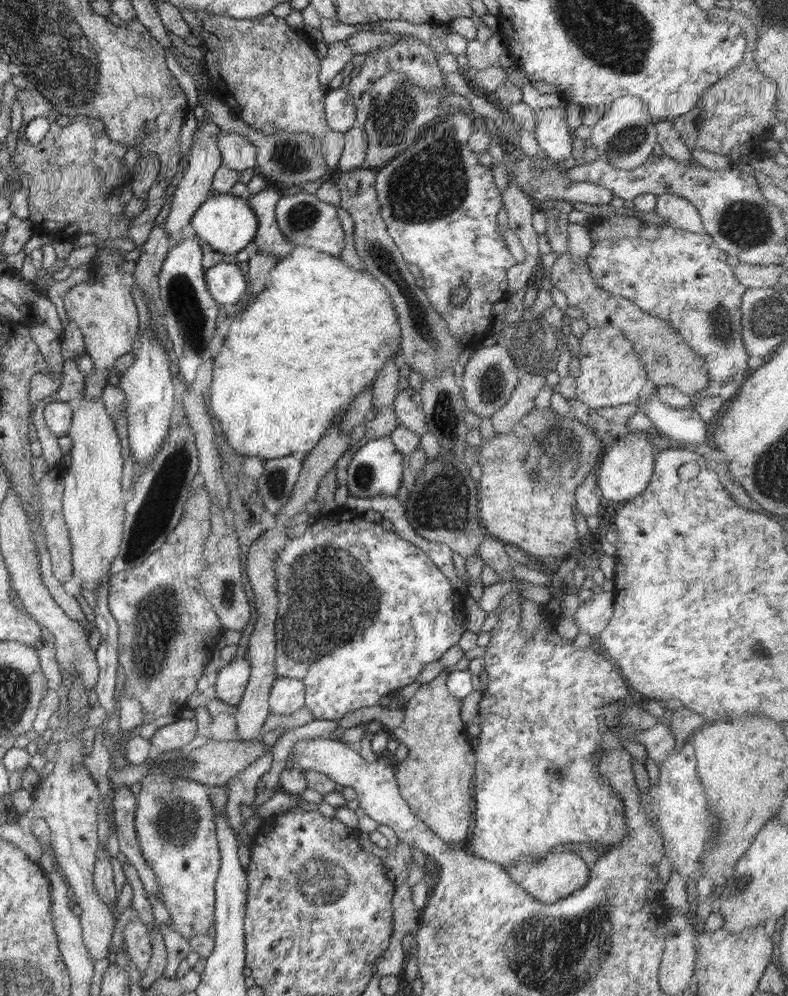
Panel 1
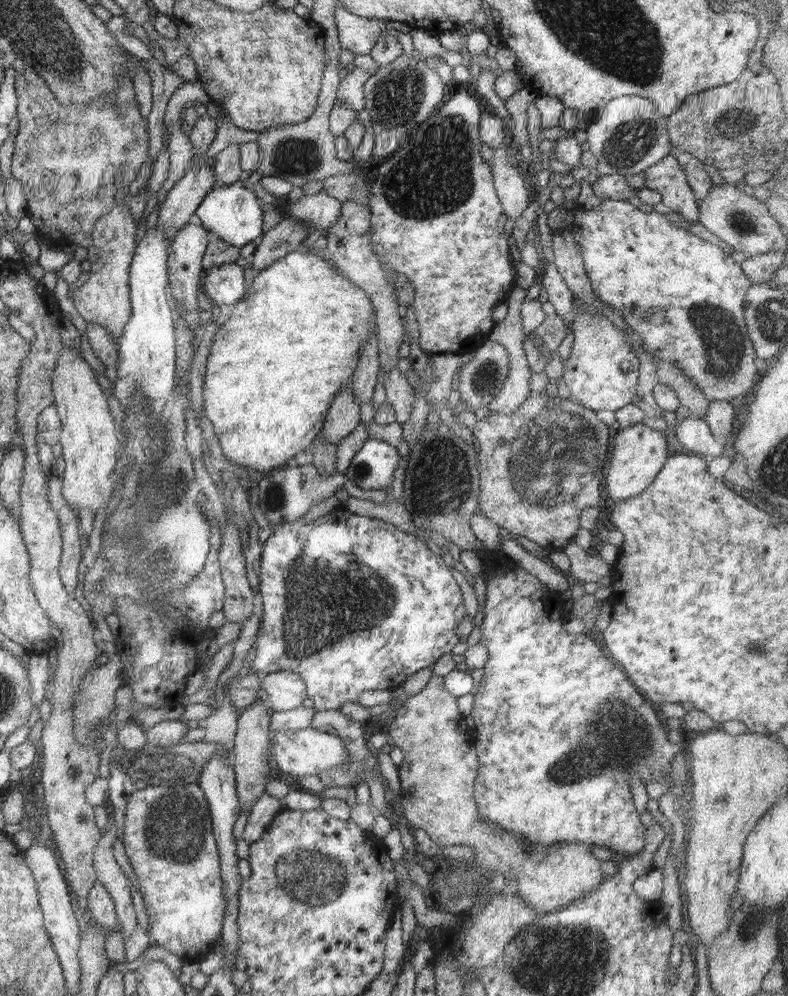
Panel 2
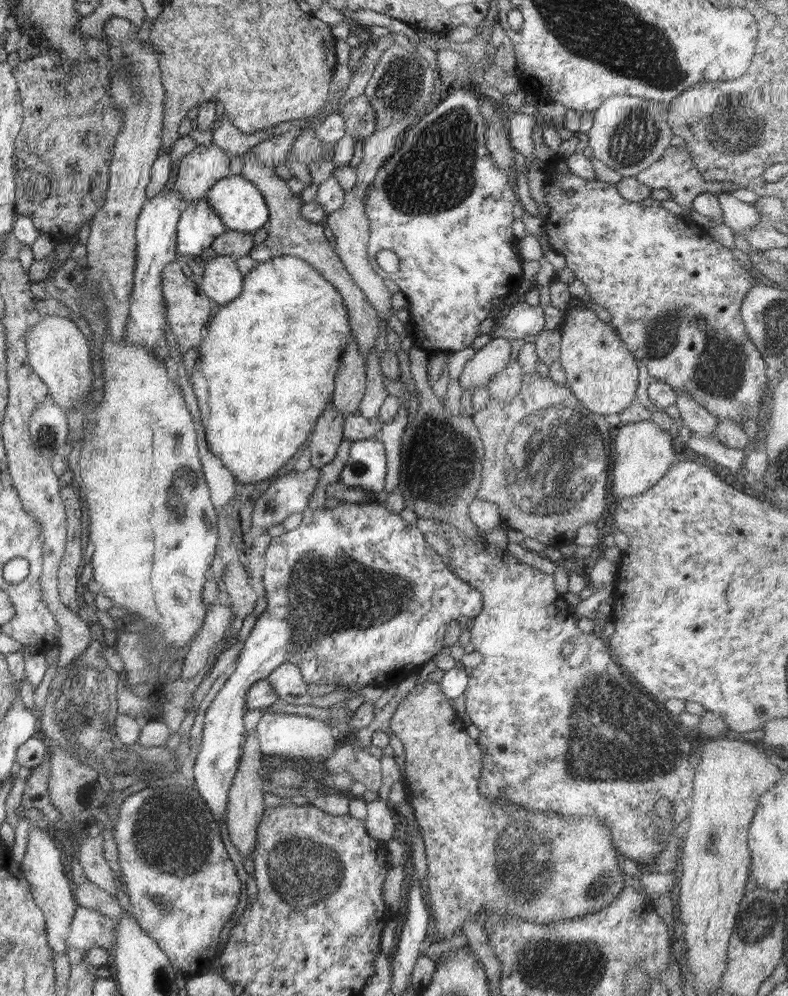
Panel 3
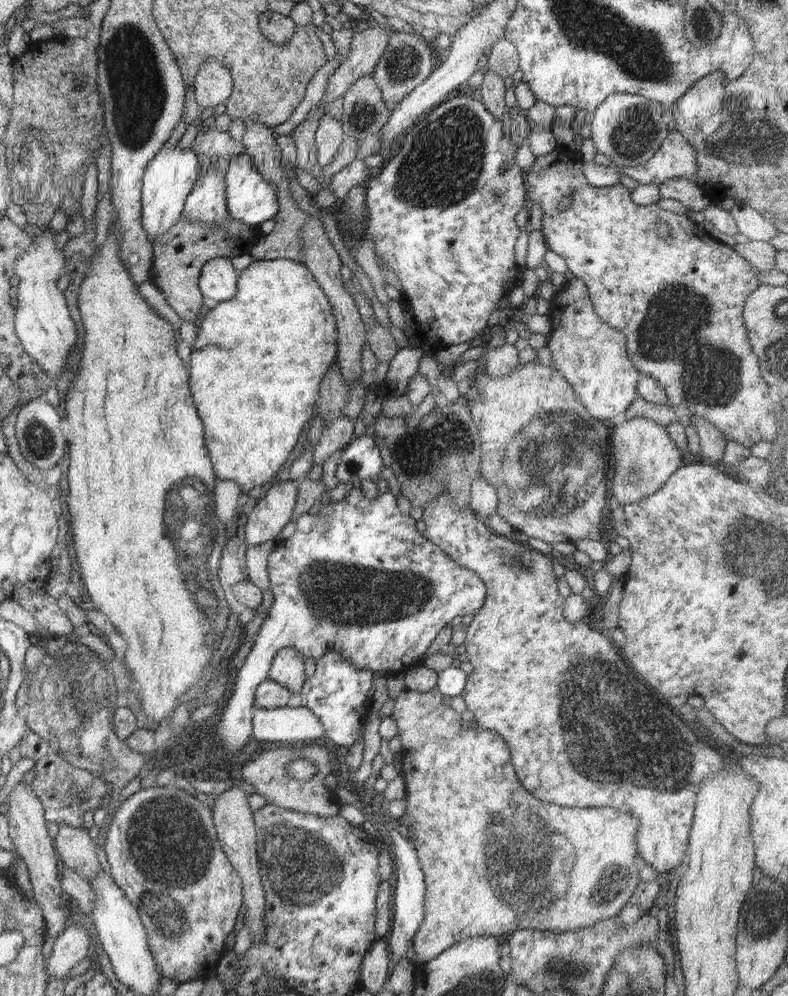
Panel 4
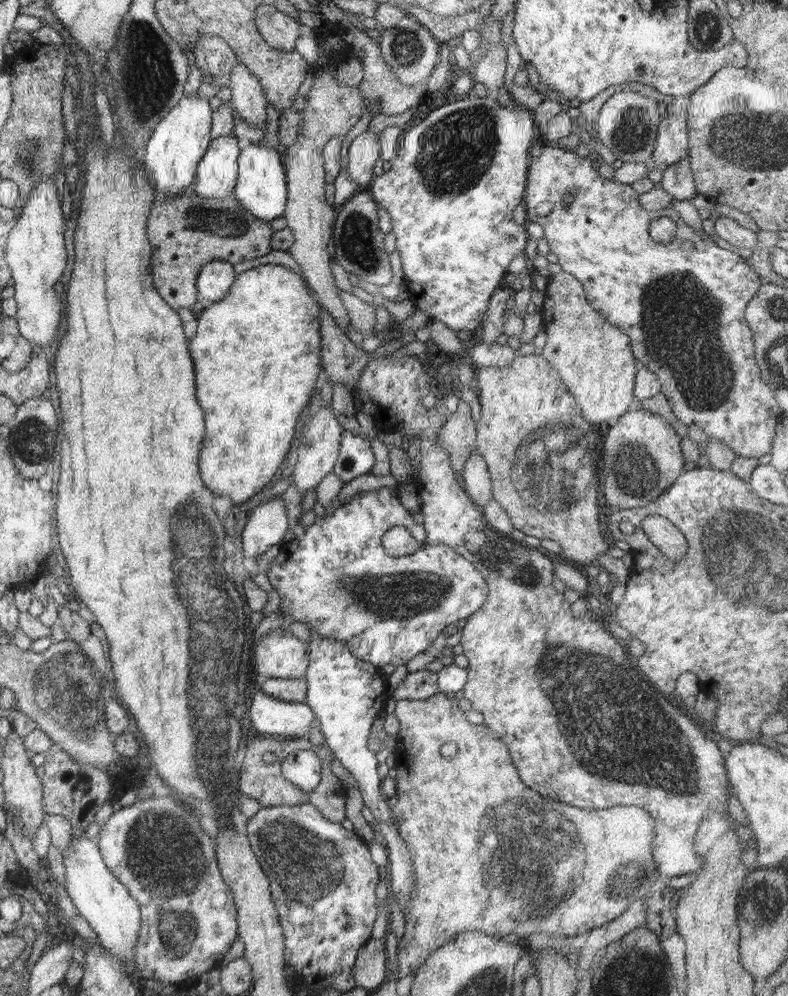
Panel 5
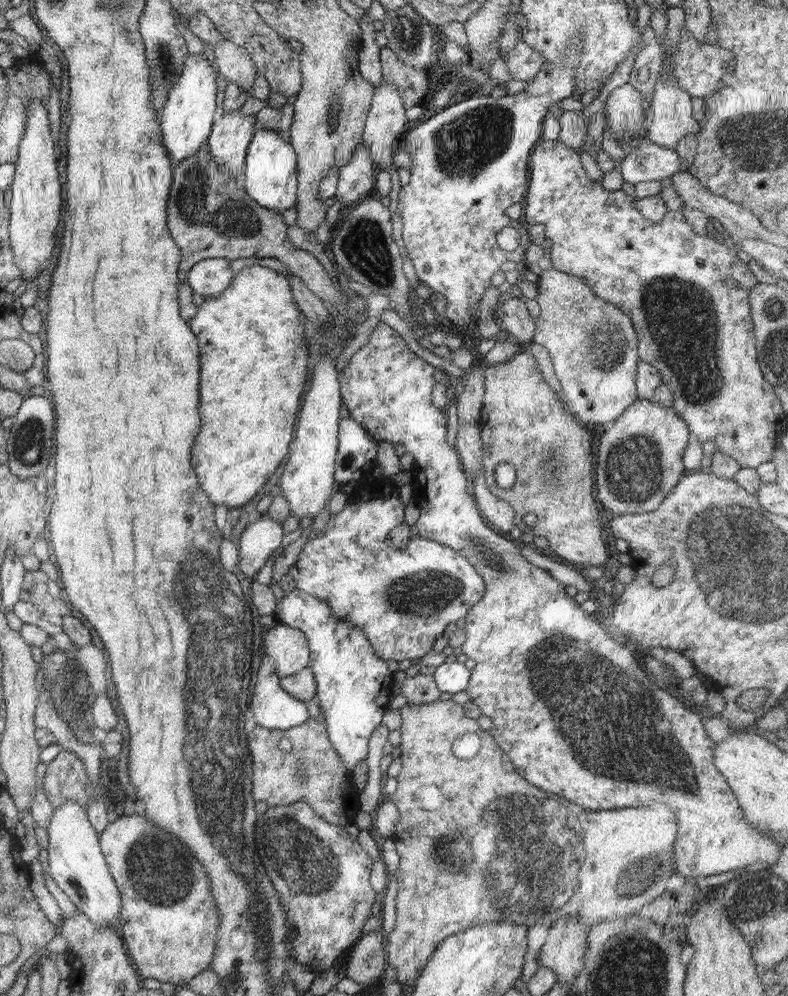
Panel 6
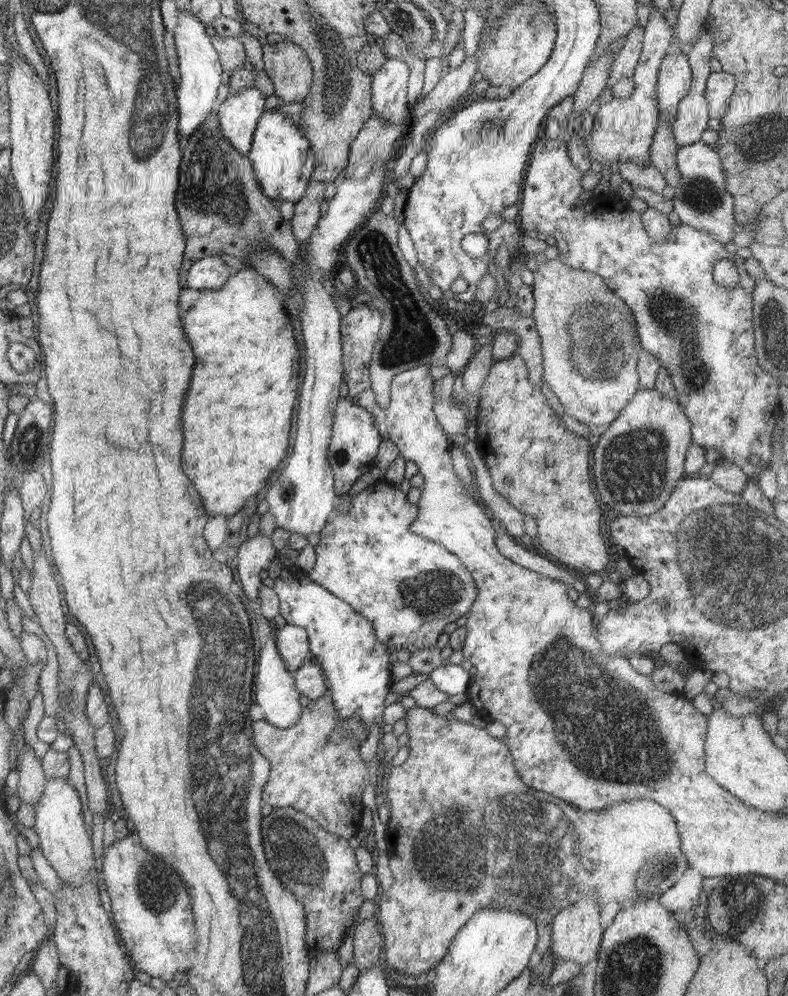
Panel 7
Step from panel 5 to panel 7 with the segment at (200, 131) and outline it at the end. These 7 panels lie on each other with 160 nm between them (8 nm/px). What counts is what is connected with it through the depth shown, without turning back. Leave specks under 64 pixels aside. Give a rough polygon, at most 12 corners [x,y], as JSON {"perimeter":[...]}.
{"perimeter":[[178,12],[178,134],[216,109],[222,66],[206,26]]}

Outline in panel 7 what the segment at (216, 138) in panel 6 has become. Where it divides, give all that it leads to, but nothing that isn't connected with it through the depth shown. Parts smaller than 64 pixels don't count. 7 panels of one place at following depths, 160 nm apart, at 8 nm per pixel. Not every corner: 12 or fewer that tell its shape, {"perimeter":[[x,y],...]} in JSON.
{"perimeter":[[255,85],[216,108],[222,136],[248,154],[266,97]]}

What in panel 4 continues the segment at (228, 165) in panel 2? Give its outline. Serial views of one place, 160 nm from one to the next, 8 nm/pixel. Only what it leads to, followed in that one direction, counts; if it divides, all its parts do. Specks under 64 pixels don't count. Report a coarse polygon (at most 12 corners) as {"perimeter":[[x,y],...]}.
{"perimeter":[[340,56],[314,74],[303,102],[292,117],[271,127],[275,137],[290,135],[322,102],[327,81],[339,68]]}

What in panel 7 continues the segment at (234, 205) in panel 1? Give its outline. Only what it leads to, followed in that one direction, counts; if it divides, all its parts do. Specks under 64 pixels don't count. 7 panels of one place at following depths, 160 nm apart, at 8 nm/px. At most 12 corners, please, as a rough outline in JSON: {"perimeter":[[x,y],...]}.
{"perimeter":[[266,110],[247,157],[263,193],[297,203],[314,157],[292,116]]}

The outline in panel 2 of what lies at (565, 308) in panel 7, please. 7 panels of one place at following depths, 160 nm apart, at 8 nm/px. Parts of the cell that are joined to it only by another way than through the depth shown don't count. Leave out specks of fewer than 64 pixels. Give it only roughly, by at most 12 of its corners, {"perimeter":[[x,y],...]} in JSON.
{"perimeter":[[604,314],[576,315],[562,379],[596,410],[633,402],[638,357]]}

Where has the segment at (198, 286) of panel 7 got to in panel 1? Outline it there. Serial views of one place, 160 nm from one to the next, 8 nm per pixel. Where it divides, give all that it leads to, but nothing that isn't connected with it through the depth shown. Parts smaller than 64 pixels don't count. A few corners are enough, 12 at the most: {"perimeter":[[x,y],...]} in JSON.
{"perimeter":[[238,262],[205,269],[212,298],[228,308],[247,290]]}

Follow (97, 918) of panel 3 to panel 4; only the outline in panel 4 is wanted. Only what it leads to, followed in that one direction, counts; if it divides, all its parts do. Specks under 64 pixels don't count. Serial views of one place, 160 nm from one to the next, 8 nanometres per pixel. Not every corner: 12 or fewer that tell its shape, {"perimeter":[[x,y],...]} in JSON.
{"perimeter":[[69,923],[45,960],[49,978],[63,978],[91,954],[88,930]]}

